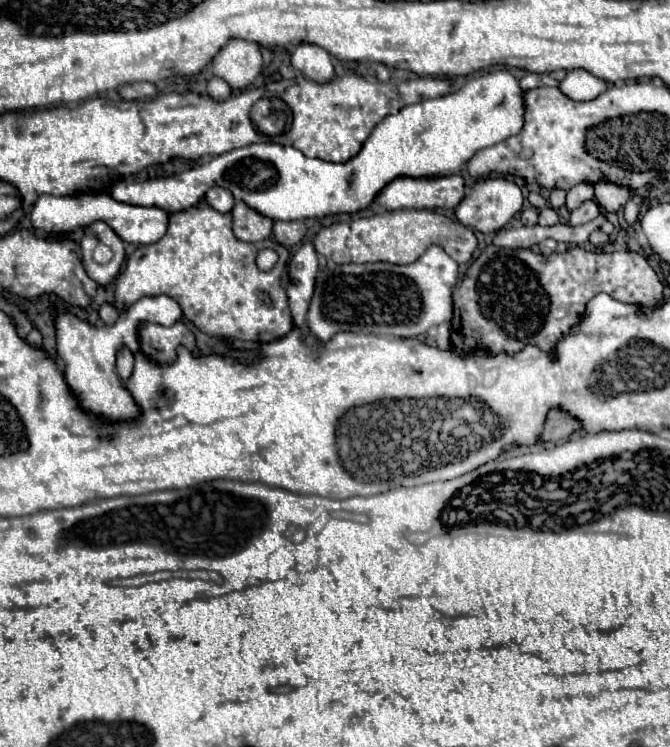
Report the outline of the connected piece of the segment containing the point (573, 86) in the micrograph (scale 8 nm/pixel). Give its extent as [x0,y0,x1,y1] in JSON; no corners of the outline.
[560,70,608,100]

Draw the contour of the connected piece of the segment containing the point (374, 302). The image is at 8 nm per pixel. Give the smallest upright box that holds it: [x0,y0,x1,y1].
[308,246,458,342]

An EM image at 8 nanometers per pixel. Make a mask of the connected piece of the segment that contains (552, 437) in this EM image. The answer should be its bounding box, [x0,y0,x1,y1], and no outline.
[538,408,582,444]

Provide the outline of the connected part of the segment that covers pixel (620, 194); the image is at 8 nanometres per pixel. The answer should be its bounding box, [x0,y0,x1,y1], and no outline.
[594,182,630,212]

